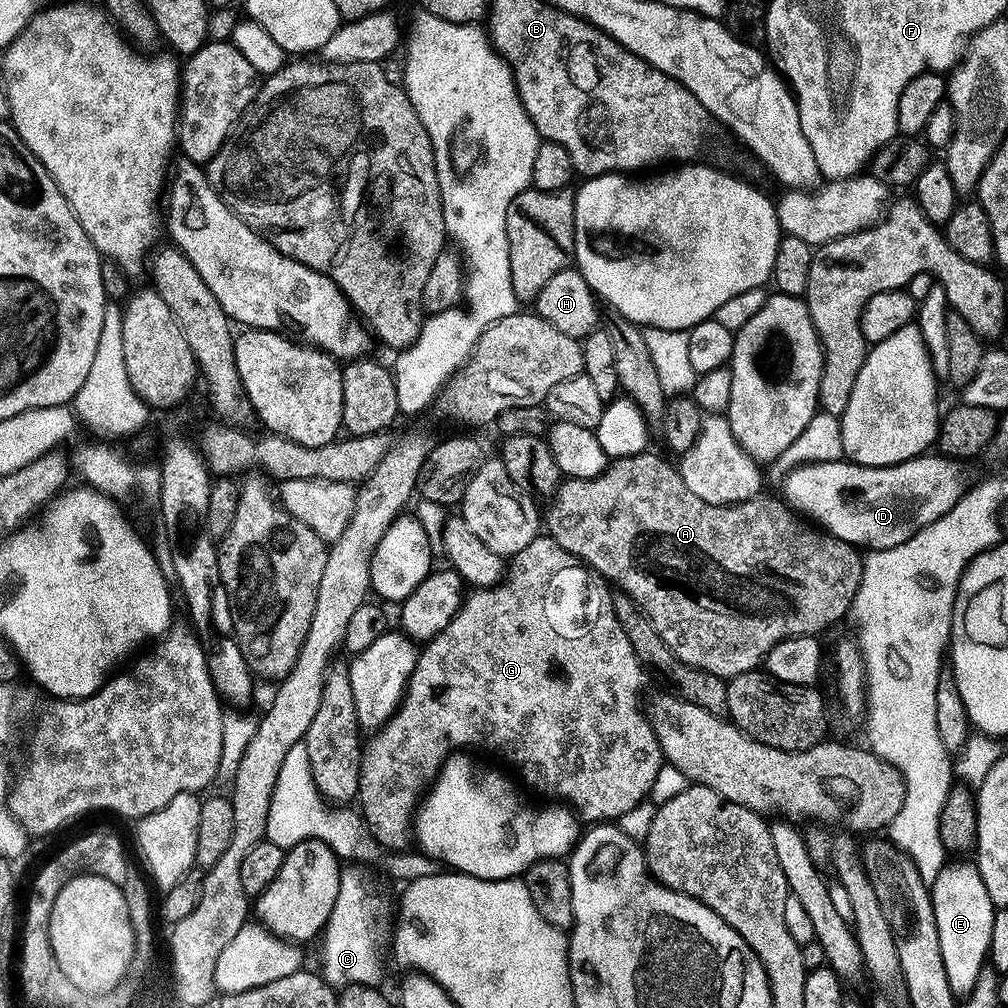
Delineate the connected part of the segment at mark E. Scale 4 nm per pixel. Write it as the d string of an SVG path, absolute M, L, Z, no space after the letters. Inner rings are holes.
M971 861L945 863L930 885L930 897L949 986L954 996L961 1000L973 992L991 949L996 913L994 898Z

